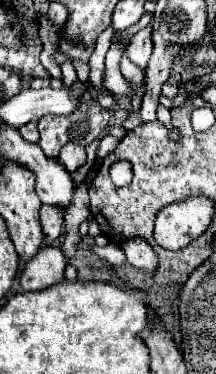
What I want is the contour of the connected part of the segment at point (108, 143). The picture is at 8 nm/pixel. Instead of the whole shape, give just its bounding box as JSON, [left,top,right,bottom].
[97,135,119,167]

